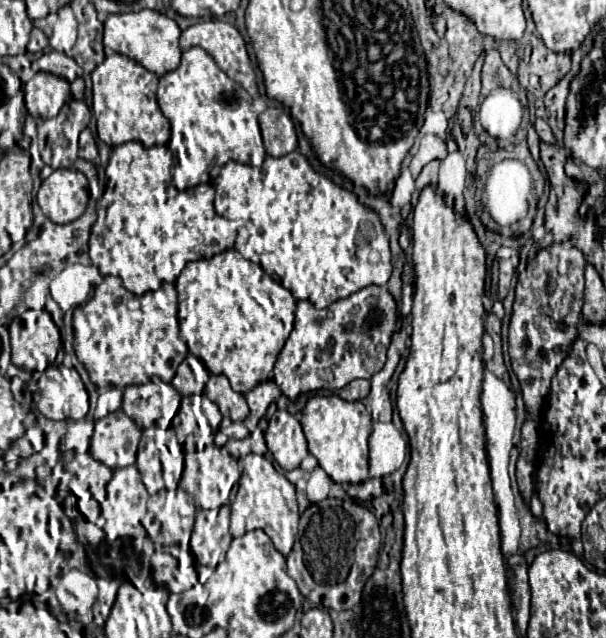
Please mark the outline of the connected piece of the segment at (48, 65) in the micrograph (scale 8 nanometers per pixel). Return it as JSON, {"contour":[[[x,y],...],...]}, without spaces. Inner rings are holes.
{"contour":[[[50,50],[50,52],[44,52],[38,60],[32,63],[32,69],[35,72],[50,72],[50,74],[56,74],[68,82],[74,82],[78,76],[82,76],[82,70],[80,66],[66,54],[60,54],[56,50]]]}

